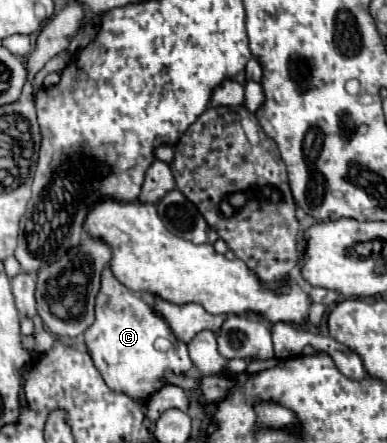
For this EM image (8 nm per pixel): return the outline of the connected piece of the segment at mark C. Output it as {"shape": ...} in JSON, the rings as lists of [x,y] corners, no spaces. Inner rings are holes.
{"shape":[[[105,267],[105,273],[101,273],[101,289],[95,303],[95,323],[85,331],[85,345],[107,387],[137,401],[145,401],[163,389],[167,385],[165,375],[183,375],[193,367],[187,345],[177,341],[165,319],[157,315],[145,299],[121,285],[109,267]],[[159,337],[171,339],[171,347],[167,351],[159,351],[155,347]]]}

